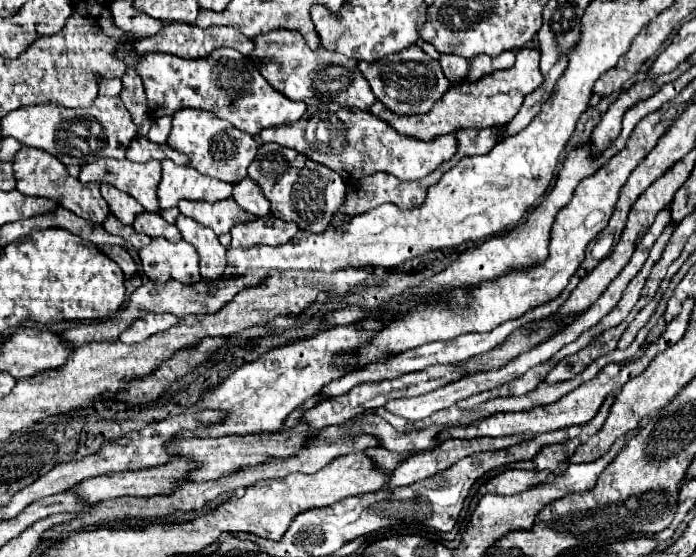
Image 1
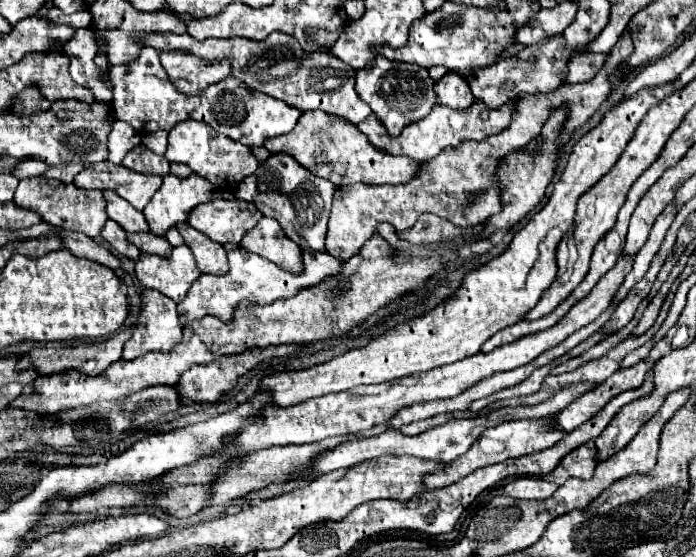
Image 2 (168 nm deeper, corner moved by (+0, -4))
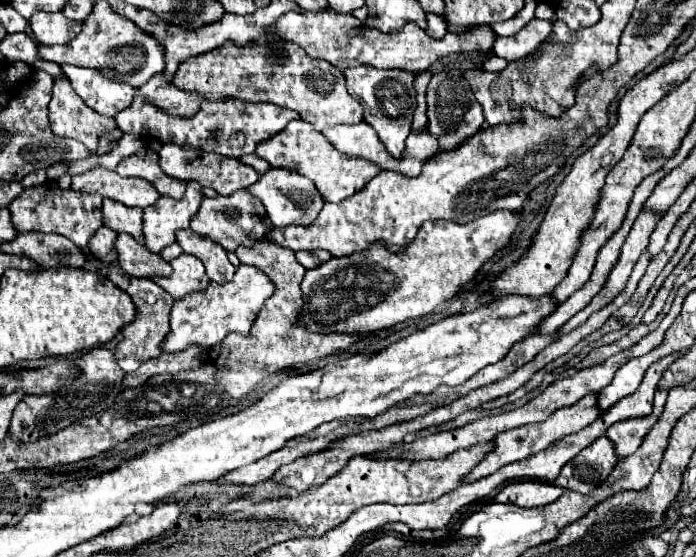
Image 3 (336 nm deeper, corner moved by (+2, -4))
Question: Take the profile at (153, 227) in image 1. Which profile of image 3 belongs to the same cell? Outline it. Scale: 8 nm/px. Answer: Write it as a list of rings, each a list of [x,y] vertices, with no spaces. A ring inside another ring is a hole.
[[[121,233],[117,237],[115,249],[119,255],[121,269],[133,277],[153,277],[153,275],[167,277],[171,273],[169,263],[159,253],[151,253],[129,233]]]

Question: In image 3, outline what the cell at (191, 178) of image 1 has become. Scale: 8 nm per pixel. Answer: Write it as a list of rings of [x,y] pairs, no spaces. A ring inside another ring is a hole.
[[[189,181],[181,199],[161,195],[155,205],[147,207],[143,215],[145,247],[159,253],[163,247],[171,245],[175,241],[175,231],[189,227],[189,221],[197,213],[203,197],[203,187],[197,181]]]

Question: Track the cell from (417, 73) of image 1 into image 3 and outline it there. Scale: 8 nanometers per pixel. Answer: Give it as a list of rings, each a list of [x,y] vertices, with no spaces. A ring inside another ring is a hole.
[[[359,65],[353,69],[345,69],[347,91],[363,105],[363,115],[369,125],[377,131],[379,139],[391,151],[393,157],[399,157],[405,139],[411,129],[411,117],[407,115],[409,109],[417,105],[417,91],[415,91],[415,75],[405,69],[375,69],[371,65]]]

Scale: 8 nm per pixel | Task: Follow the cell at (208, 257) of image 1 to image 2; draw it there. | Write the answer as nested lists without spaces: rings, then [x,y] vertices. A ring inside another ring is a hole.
[[[179,223],[177,231],[181,233],[183,241],[193,251],[197,267],[201,269],[201,273],[211,273],[211,275],[227,273],[227,269],[229,269],[227,253],[219,243],[215,243],[209,237],[205,237],[203,233],[195,231],[189,223]]]

